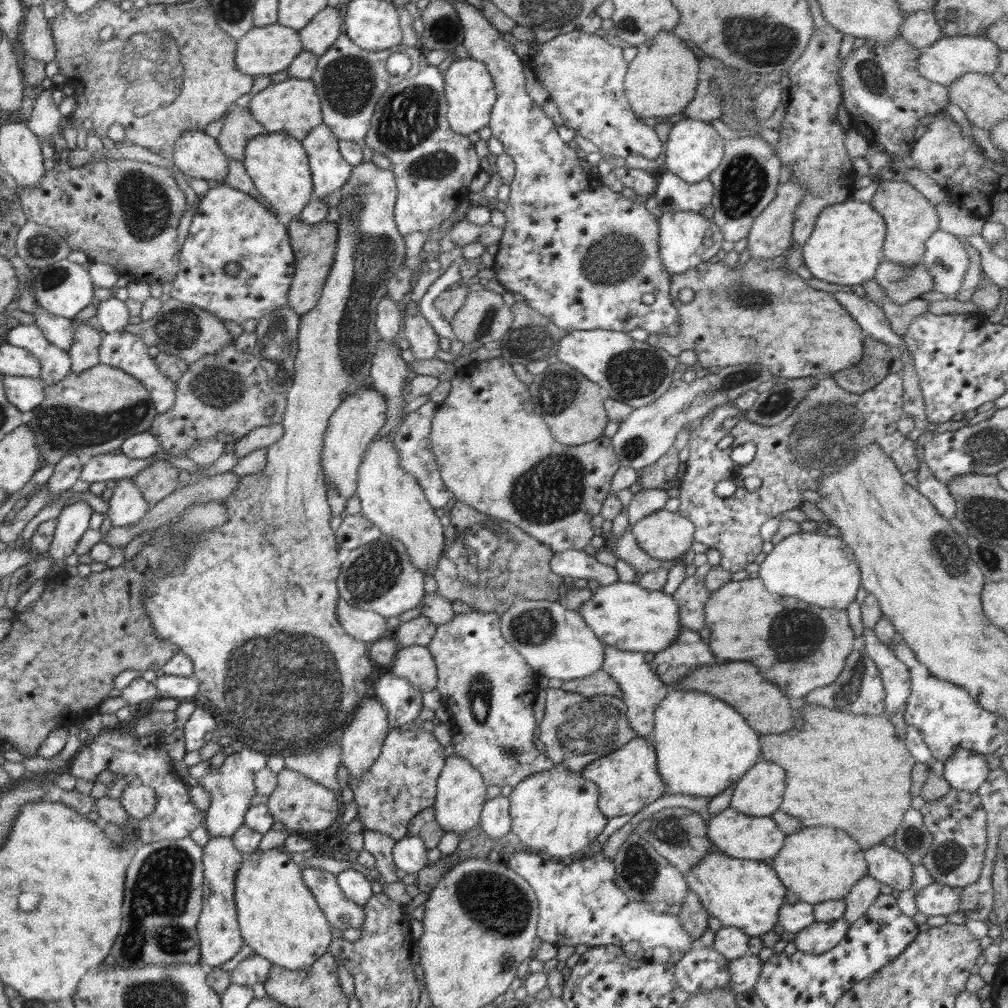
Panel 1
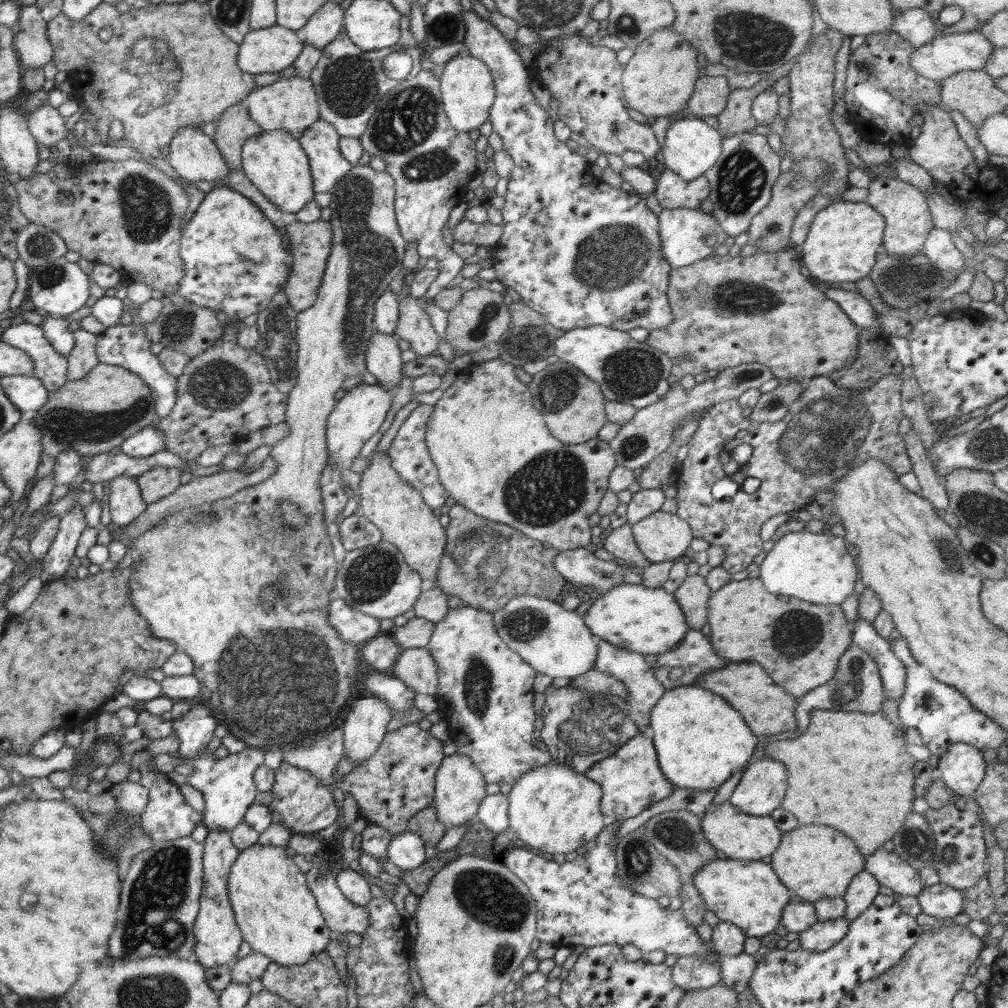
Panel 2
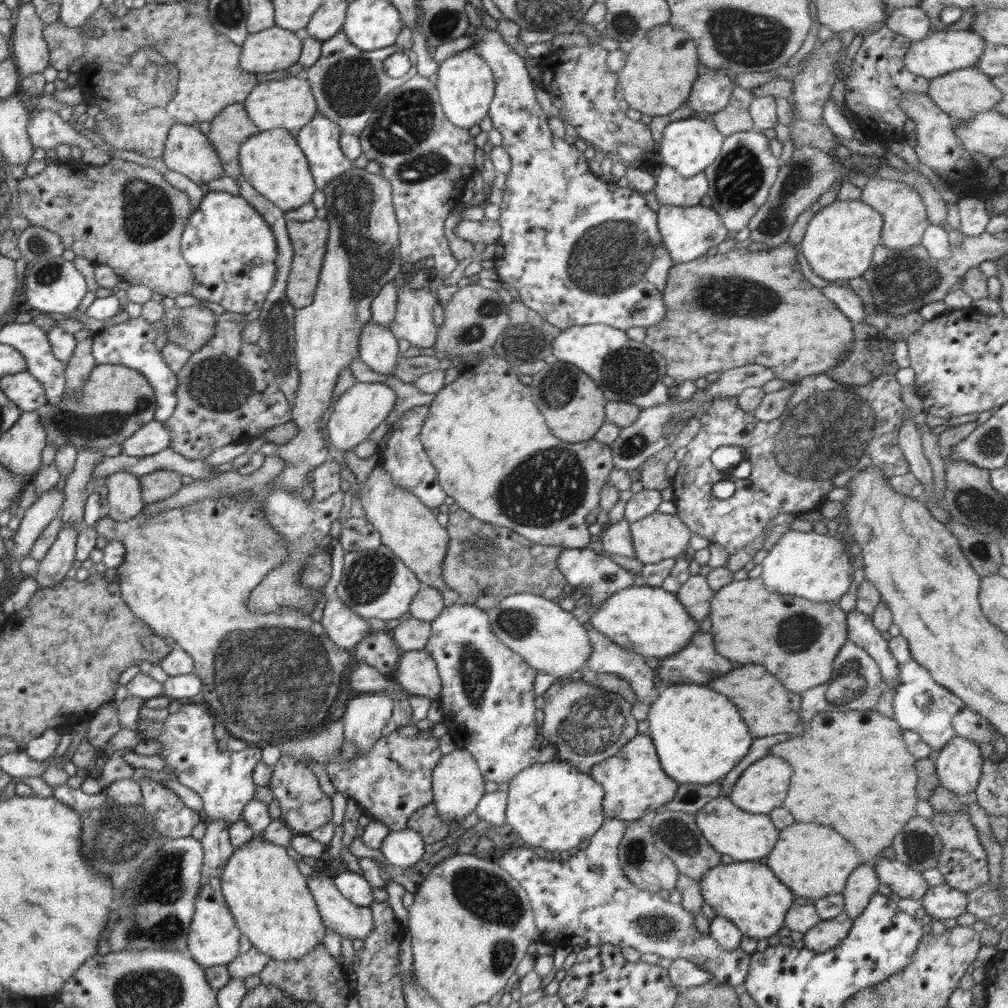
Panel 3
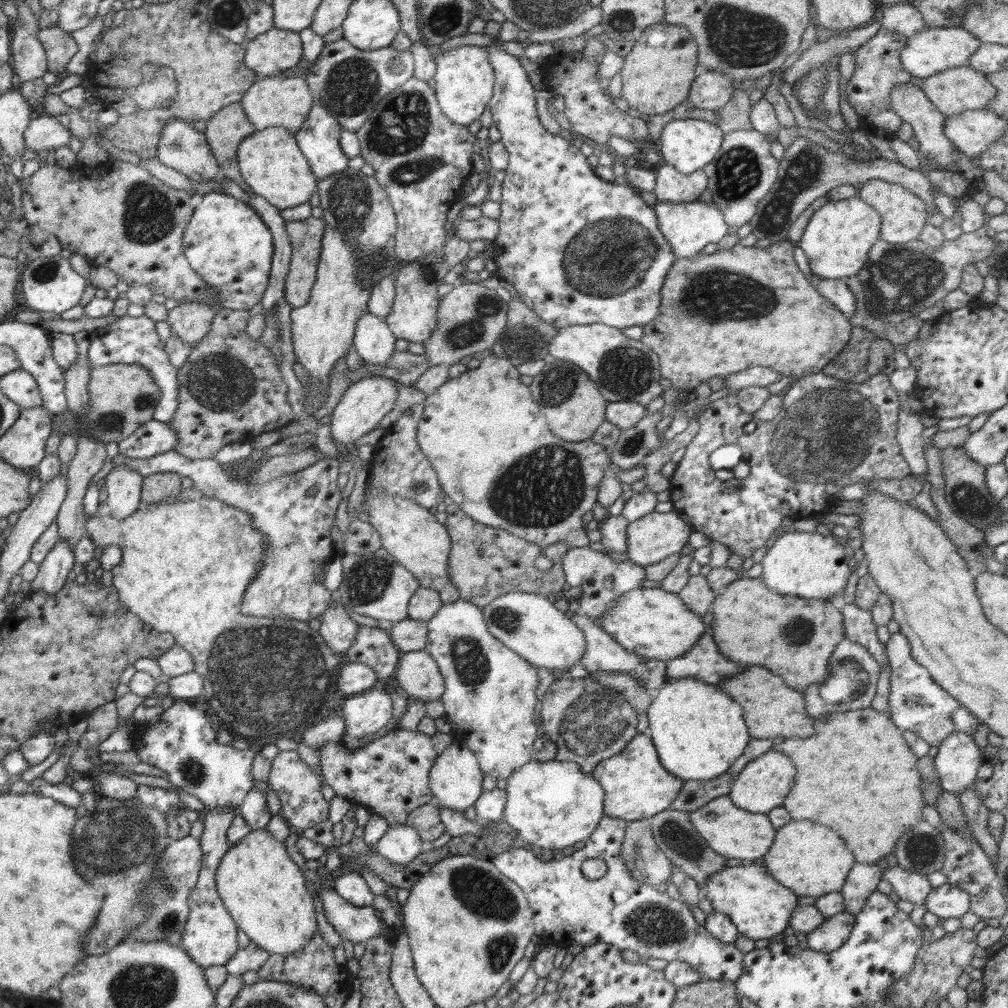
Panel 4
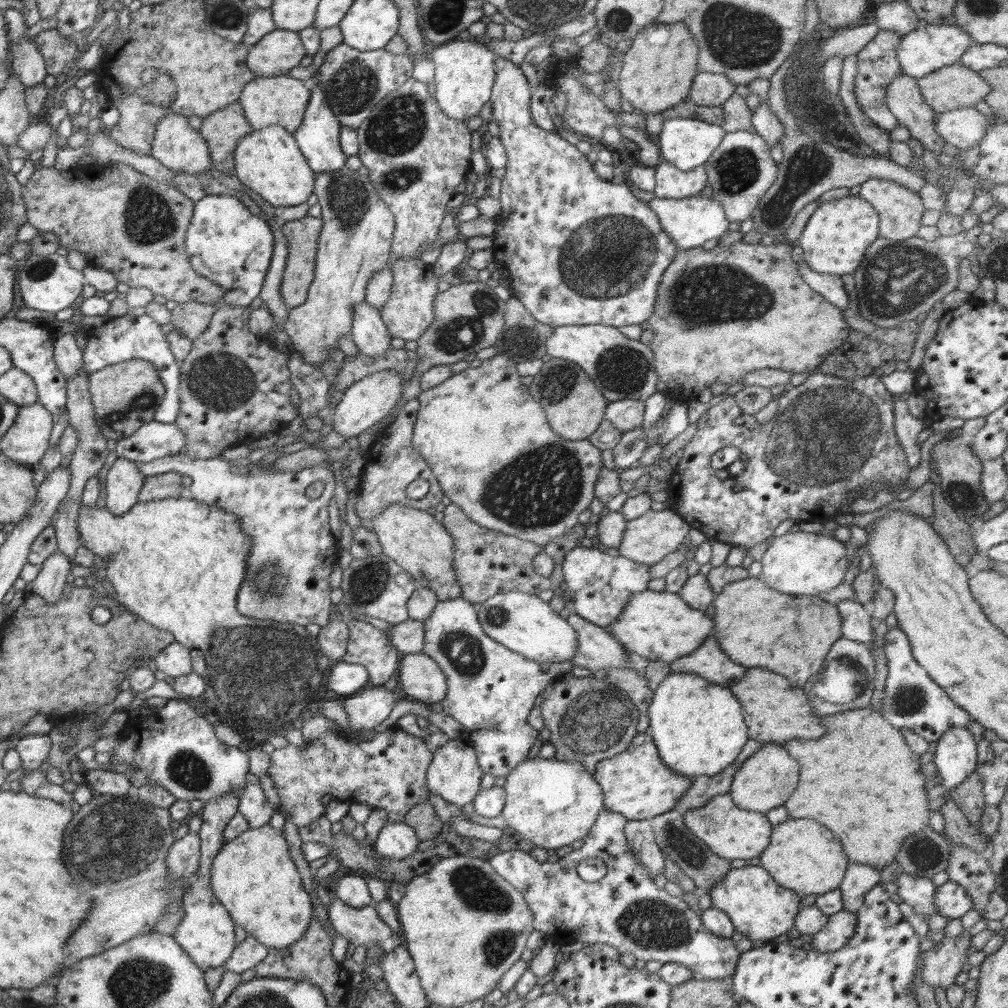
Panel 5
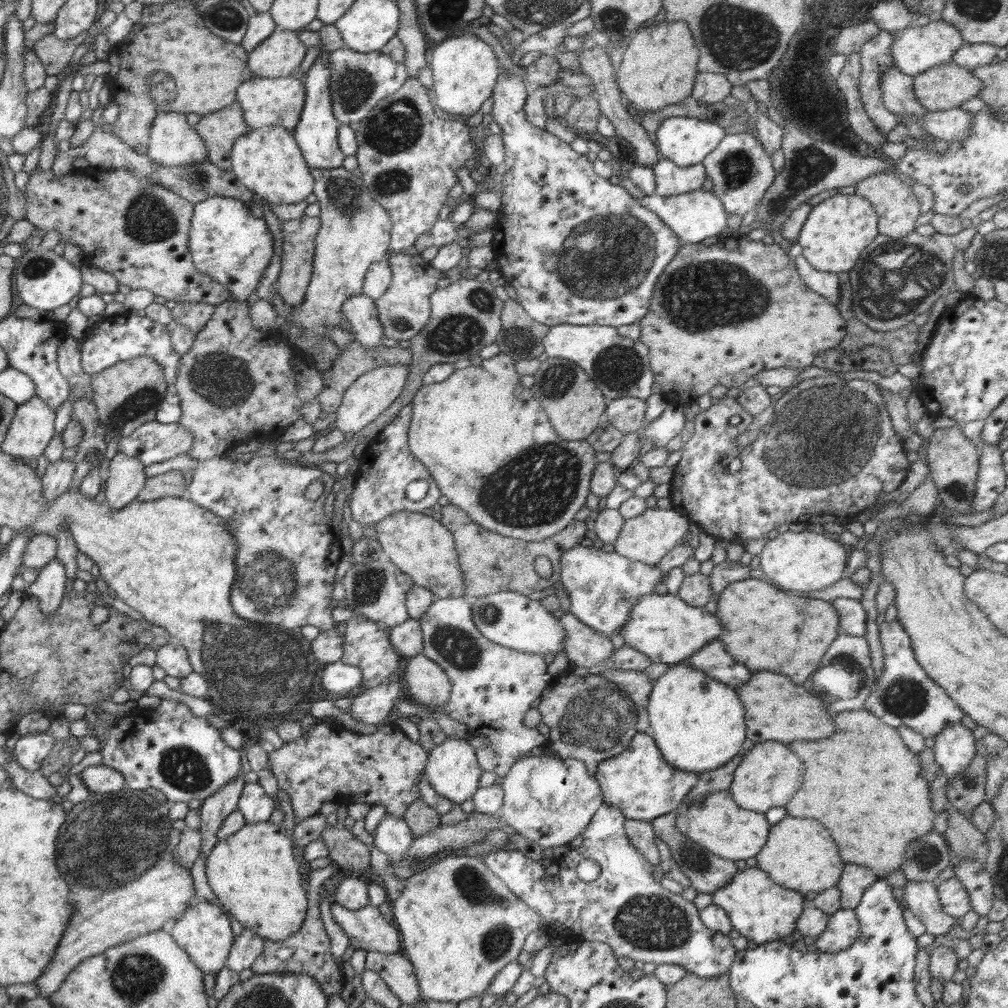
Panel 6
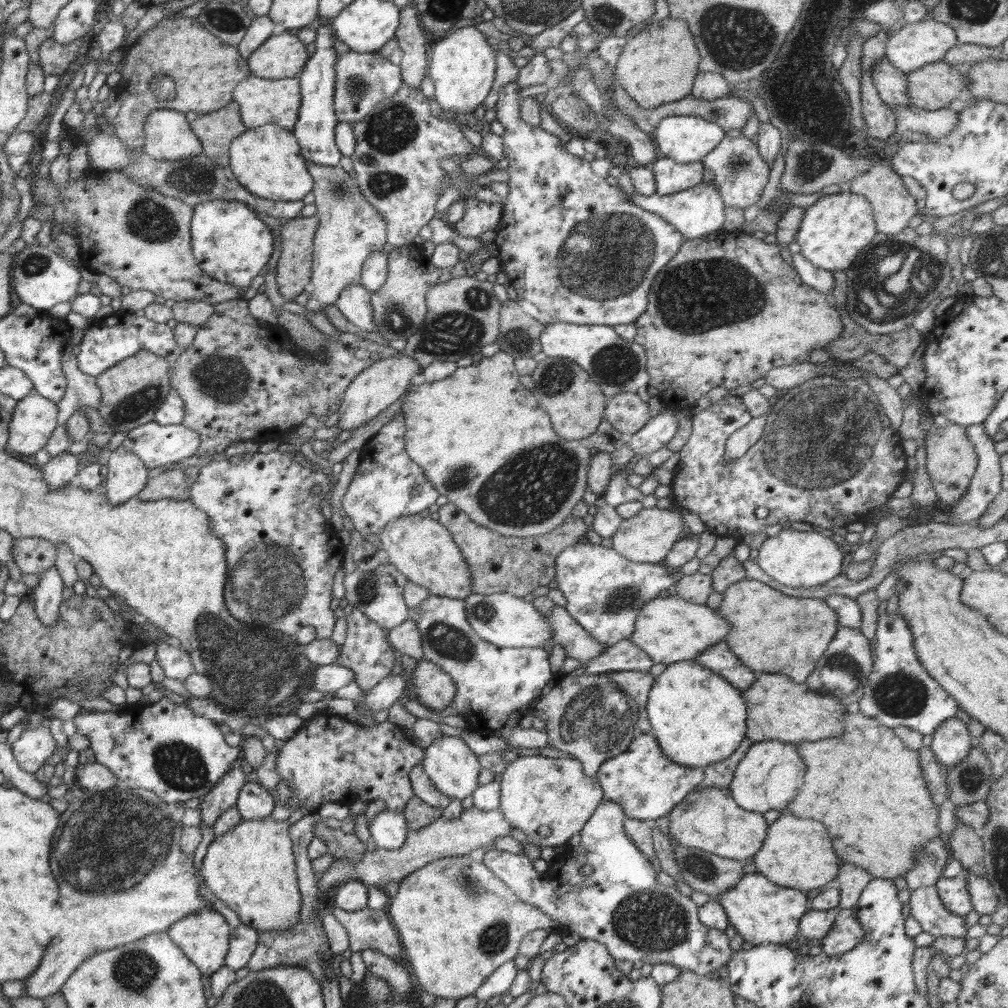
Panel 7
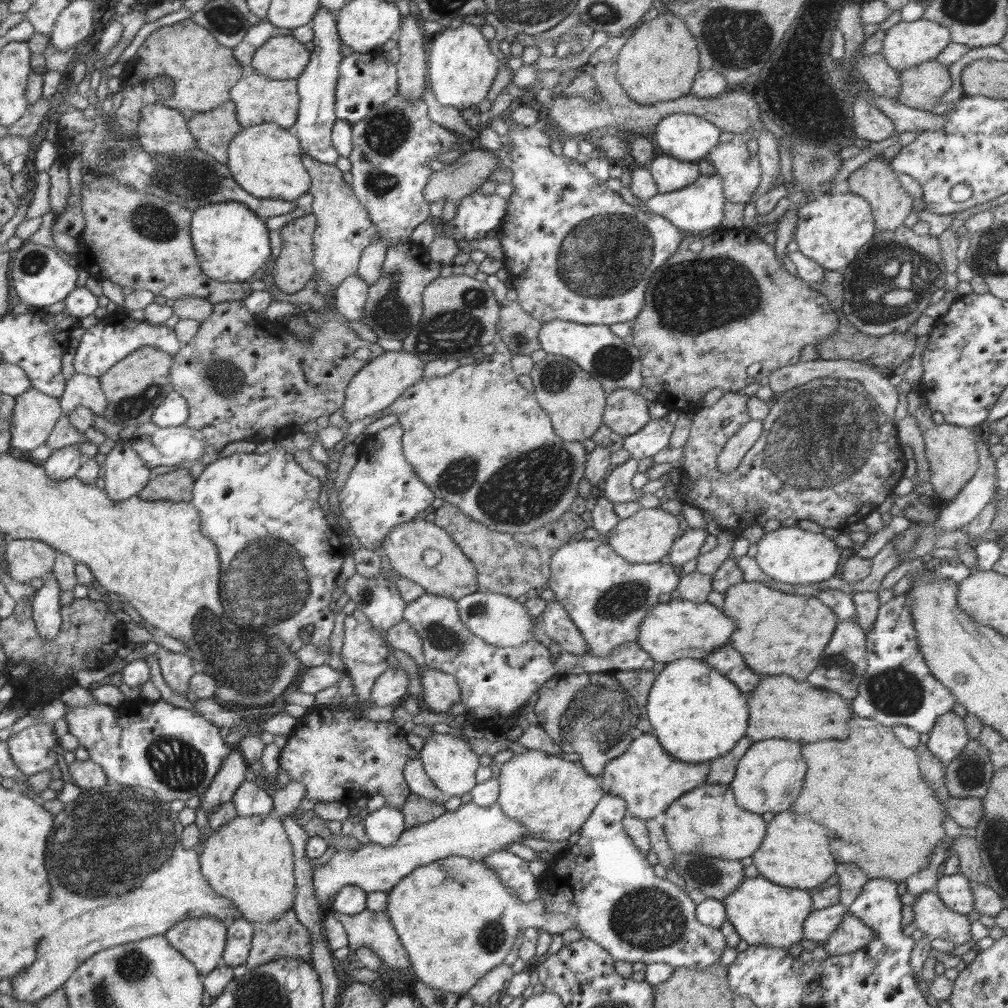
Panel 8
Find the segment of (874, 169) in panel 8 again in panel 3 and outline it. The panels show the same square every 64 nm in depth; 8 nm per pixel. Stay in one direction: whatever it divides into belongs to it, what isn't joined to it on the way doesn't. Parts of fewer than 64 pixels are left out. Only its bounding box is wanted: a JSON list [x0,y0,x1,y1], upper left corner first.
[861,178,931,250]

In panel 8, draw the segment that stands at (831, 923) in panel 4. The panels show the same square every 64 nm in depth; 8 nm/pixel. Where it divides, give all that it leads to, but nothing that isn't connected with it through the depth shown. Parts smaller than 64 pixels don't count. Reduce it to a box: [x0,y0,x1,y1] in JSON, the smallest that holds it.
[825,910,874,956]

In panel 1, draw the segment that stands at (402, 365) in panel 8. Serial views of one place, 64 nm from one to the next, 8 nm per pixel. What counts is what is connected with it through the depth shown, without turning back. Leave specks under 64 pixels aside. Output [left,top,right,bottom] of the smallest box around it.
[322,386,386,498]

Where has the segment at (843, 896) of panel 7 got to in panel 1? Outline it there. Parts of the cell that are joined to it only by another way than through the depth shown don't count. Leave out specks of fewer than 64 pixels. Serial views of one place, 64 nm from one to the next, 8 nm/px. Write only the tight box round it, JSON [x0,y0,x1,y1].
[843,875,880,925]

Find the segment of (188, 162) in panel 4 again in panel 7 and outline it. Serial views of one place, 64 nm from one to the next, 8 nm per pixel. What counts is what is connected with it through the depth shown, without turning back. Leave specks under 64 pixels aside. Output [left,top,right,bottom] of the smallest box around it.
[144,110,203,162]

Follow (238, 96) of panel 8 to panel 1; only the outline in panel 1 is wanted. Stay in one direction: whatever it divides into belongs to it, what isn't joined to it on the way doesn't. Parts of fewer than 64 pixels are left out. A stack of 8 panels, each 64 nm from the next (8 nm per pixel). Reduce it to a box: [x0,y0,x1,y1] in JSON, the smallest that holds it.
[249,78,323,140]

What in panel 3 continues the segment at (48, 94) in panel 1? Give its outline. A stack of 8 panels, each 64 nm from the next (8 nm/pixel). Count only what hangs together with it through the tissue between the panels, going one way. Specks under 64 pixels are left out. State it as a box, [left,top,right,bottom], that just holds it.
[27,110,96,151]

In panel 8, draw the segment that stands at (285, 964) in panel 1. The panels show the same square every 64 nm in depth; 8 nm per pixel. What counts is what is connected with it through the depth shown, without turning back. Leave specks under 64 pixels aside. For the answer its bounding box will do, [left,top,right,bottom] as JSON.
[199,811,296,925]

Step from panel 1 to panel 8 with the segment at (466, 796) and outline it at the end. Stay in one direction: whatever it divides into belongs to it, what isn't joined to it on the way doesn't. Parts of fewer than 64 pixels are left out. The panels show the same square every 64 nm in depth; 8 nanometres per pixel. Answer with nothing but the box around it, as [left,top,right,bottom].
[419,733,480,796]

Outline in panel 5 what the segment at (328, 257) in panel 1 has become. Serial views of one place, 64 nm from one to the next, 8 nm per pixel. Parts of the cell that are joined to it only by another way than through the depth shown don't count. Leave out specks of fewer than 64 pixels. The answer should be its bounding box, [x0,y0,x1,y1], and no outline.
[280,216,322,307]

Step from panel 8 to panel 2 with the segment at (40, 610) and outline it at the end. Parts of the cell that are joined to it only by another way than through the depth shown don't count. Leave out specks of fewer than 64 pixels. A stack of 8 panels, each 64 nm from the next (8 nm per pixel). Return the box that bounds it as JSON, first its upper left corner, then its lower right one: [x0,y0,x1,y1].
[39,505,87,584]

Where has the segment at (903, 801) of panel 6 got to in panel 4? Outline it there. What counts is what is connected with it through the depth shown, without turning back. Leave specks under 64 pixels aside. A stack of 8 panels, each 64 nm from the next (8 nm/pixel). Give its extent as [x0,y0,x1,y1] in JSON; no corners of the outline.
[774,706,925,865]

